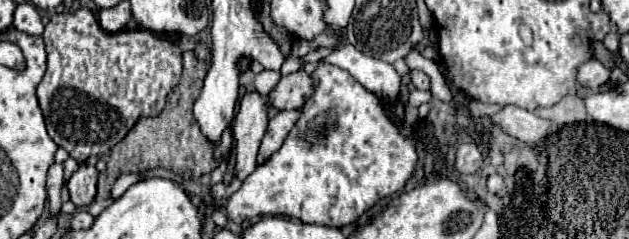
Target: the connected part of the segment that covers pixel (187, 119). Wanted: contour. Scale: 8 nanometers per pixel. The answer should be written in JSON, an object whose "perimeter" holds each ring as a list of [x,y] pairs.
{"perimeter":[[[184,52],[184,72],[178,82],[178,86],[170,92],[168,102],[164,110],[154,118],[140,118],[132,130],[126,134],[124,140],[120,140],[110,150],[108,170],[100,174],[98,178],[98,198],[108,198],[110,188],[114,186],[116,178],[130,172],[148,172],[156,168],[168,168],[182,176],[184,180],[196,178],[204,172],[212,172],[220,166],[220,158],[214,156],[218,142],[210,142],[202,132],[200,126],[192,114],[192,104],[200,94],[200,84],[204,82],[208,74],[208,64],[204,60],[198,60],[194,52]]]}

